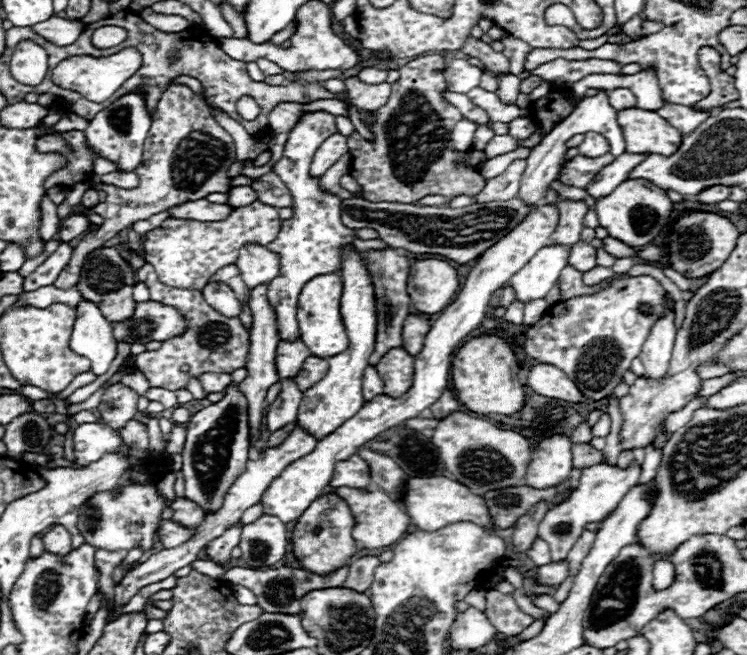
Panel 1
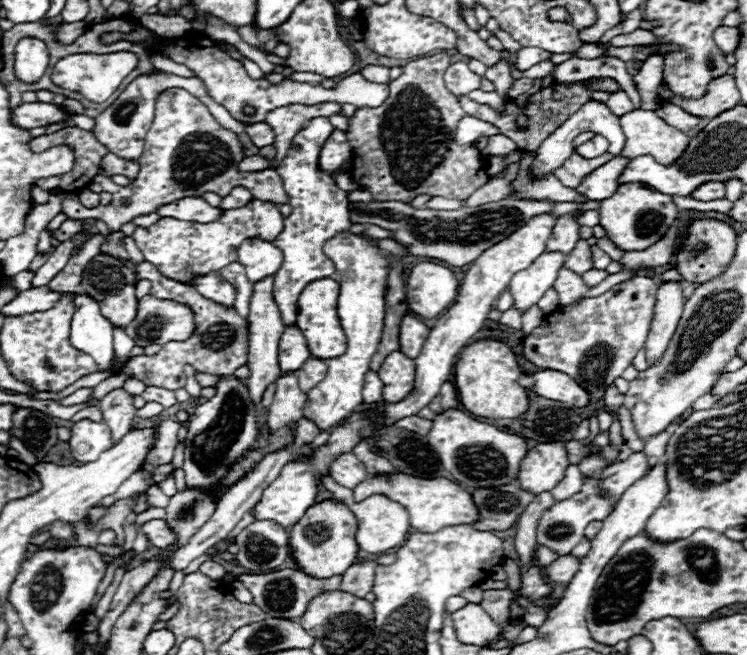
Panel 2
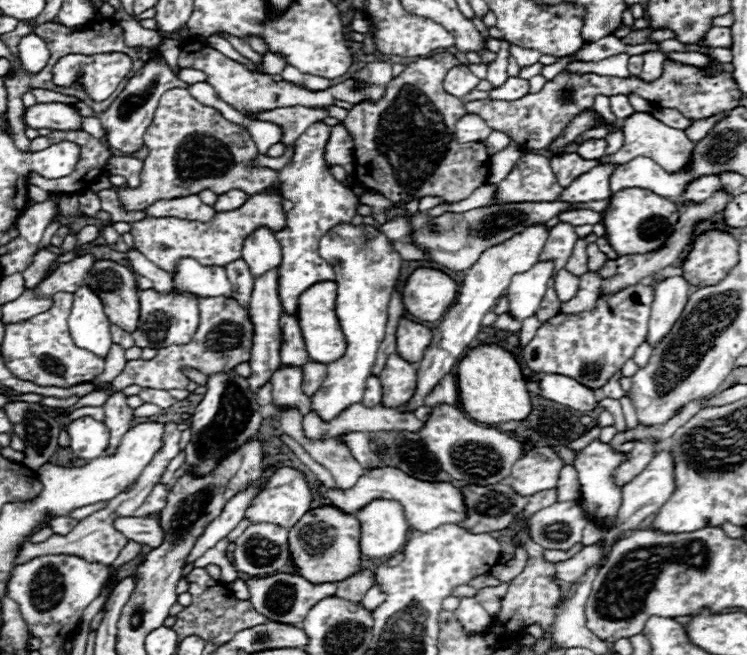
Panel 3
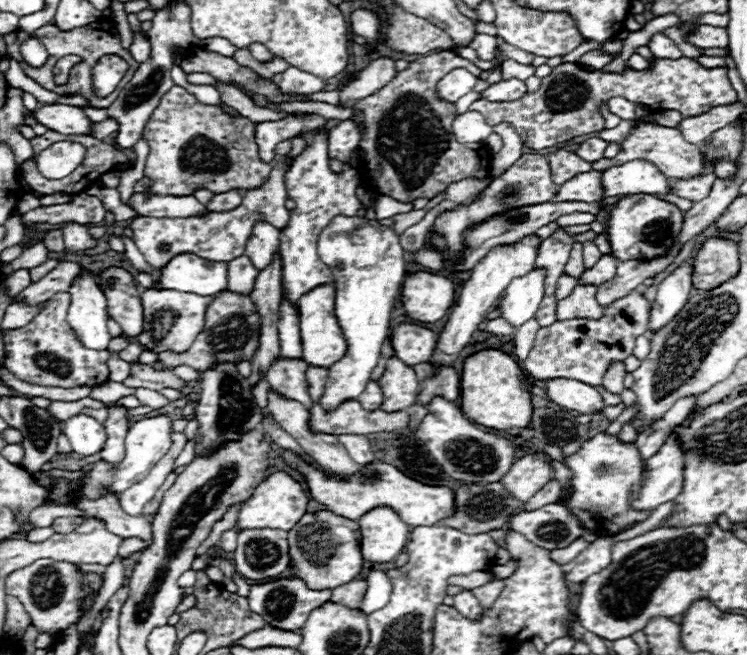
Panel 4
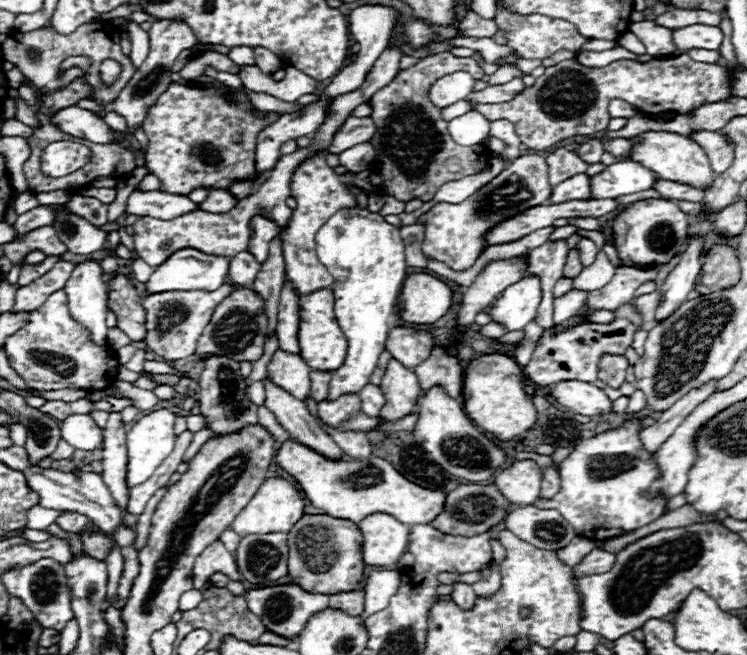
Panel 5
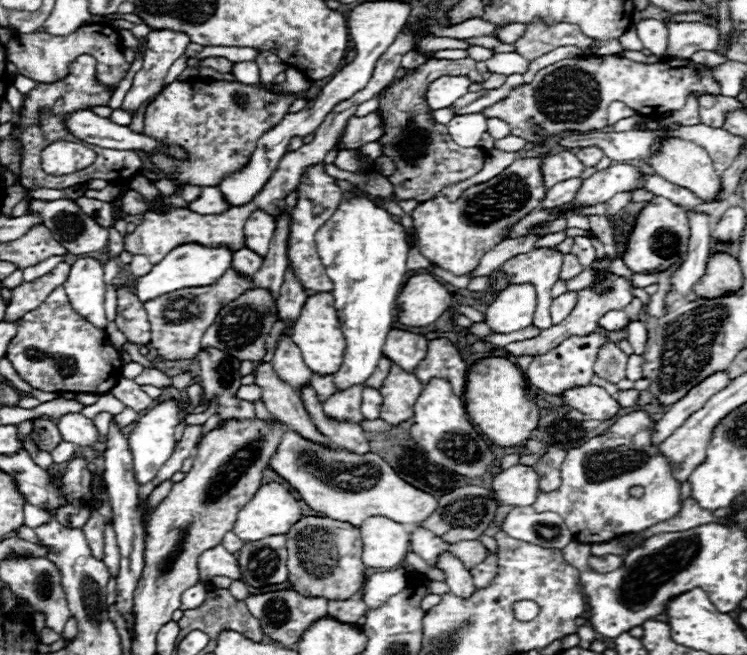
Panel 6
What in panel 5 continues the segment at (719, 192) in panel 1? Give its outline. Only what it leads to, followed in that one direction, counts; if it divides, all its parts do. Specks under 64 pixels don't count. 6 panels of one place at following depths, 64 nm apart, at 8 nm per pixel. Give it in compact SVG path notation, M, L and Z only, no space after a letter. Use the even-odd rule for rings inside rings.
M656 180L656 192L660 192L664 198L668 200L686 200L686 202L700 202L704 198L702 190L696 190L692 186L686 184L678 184L678 182L668 182L668 180Z

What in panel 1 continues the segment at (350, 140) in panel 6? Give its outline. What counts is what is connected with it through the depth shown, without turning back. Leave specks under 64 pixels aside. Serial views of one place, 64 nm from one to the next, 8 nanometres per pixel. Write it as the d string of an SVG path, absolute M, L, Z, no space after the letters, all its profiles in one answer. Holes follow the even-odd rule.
M340 132L332 134L328 140L324 140L324 144L316 150L316 156L312 160L312 176L322 176L330 166L334 166L340 156L348 154L348 146L346 146L346 136L342 136Z

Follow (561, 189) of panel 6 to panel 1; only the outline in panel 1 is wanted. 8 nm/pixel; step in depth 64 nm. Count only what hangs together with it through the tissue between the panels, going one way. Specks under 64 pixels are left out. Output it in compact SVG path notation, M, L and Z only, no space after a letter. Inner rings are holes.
M624 154L624 156L618 156L612 164L608 164L608 168L602 168L594 178L592 178L592 184L586 186L588 194L592 198L604 198L608 194L614 192L616 186L620 186L626 178L628 178L628 172L640 162L644 160L642 154Z

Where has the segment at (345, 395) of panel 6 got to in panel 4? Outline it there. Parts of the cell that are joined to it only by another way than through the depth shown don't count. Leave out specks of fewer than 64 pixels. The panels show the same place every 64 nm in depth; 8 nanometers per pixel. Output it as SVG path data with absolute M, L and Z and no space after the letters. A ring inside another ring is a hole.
M344 400L340 408L332 412L324 410L322 404L314 404L312 410L312 428L326 434L372 434L372 432L394 432L402 430L408 424L406 412L364 412L358 400Z

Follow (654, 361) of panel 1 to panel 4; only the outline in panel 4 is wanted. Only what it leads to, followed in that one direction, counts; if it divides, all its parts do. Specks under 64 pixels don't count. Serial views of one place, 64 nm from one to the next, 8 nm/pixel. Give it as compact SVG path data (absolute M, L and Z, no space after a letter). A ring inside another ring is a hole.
M684 262L668 278L662 280L650 314L650 332L666 326L684 308L692 290L692 272L694 264Z

